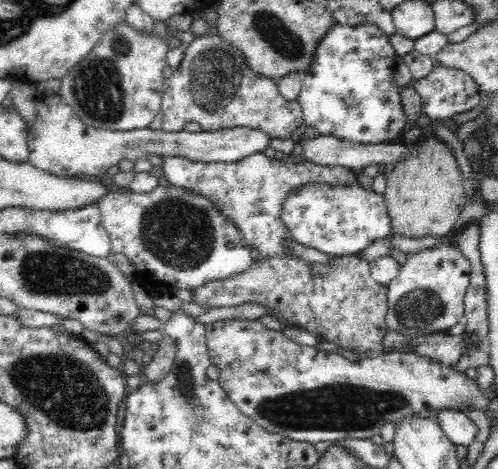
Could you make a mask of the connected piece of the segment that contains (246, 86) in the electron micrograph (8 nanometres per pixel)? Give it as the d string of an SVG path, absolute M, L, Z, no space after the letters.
M207 32L184 44L180 64L172 68L169 79L164 81L160 113L150 124L150 129L163 132L181 132L188 123L200 124L205 132L246 127L264 132L270 139L288 139L303 124L303 113L298 100L288 101L280 95L276 81L271 76L256 74L236 44L216 32Z

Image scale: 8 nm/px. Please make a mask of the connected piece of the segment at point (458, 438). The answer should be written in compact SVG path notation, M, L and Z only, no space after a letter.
M444 409L437 412L438 427L452 441L452 444L469 446L476 438L476 427L464 412L458 409Z

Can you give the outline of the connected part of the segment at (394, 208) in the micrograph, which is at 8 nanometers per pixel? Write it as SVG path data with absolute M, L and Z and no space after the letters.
M428 138L414 144L416 152L412 158L394 165L393 172L387 177L387 184L383 192L384 207L388 211L391 234L402 236L409 240L424 240L424 238L442 238L448 235L460 213L466 206L466 192L462 183L462 174L457 166L454 151L451 146L439 138Z

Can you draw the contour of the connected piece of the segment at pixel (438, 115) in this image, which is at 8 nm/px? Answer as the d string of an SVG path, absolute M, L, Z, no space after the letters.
M436 61L428 76L415 80L412 84L423 103L423 115L433 120L450 121L452 116L476 108L480 104L481 90L476 81L463 70L442 66Z

